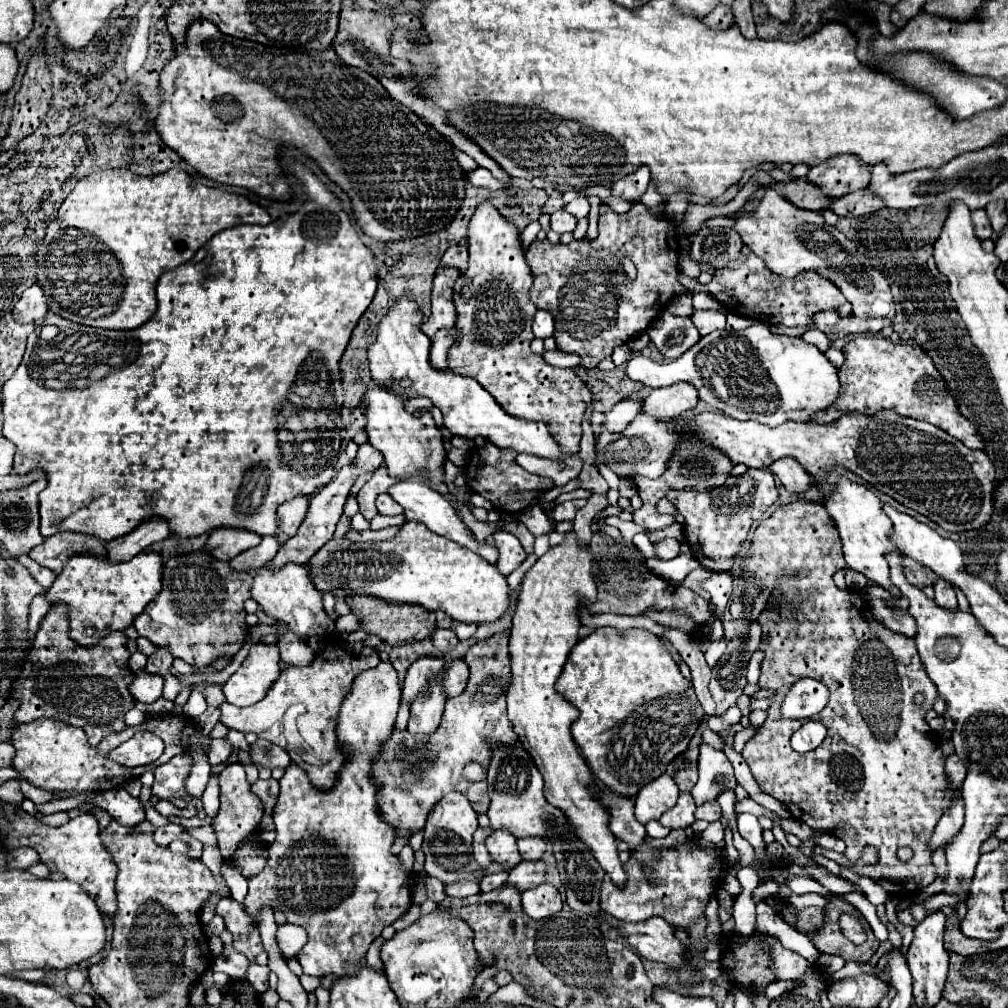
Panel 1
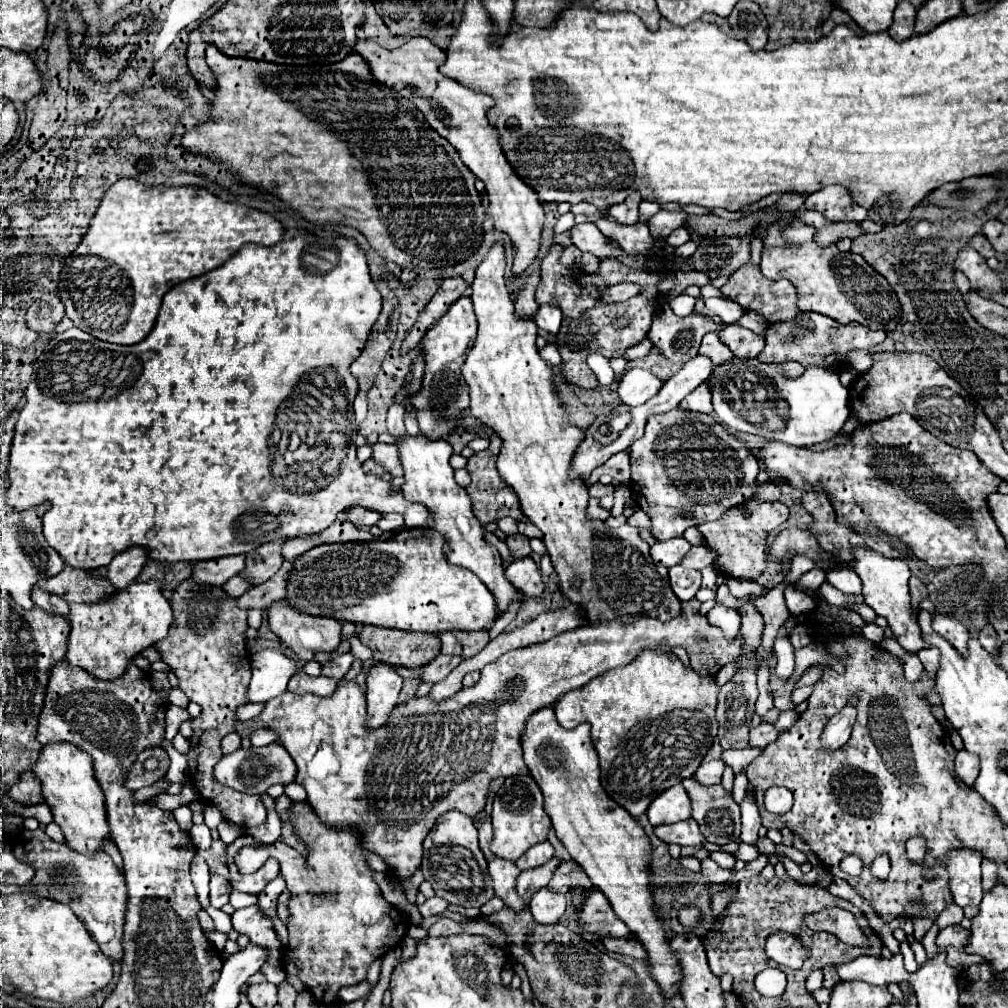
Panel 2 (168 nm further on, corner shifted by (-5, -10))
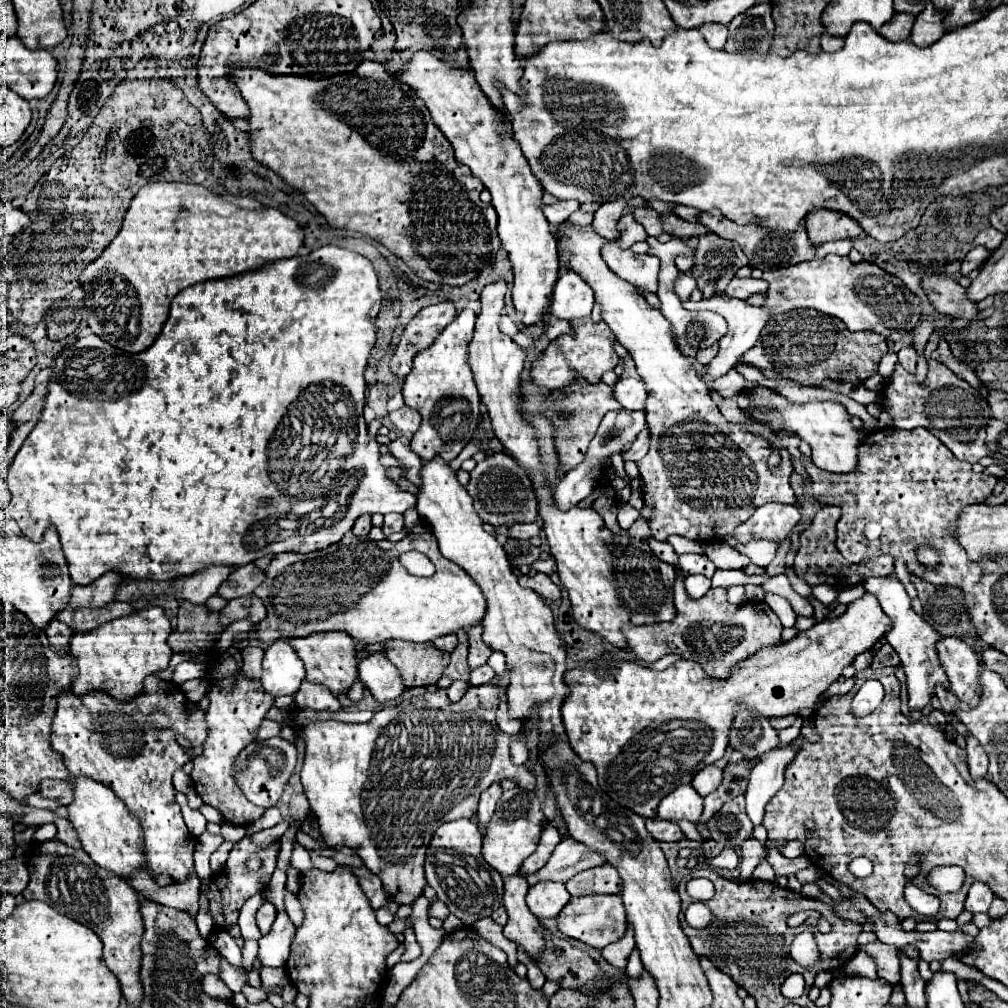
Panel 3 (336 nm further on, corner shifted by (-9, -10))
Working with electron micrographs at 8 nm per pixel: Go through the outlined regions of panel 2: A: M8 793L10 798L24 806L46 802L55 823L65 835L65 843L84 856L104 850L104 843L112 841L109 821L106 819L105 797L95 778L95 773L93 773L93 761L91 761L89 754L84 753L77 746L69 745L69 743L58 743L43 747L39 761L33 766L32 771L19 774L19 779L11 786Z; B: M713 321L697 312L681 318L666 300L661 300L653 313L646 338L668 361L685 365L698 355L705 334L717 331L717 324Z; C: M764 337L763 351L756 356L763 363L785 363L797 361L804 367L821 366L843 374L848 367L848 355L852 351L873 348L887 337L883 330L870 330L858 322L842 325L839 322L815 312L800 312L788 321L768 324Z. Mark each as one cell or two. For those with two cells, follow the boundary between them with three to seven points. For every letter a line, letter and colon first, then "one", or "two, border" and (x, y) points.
A: two, border (32, 770), (40, 782), (41, 792), (45, 801)
B: one
C: one

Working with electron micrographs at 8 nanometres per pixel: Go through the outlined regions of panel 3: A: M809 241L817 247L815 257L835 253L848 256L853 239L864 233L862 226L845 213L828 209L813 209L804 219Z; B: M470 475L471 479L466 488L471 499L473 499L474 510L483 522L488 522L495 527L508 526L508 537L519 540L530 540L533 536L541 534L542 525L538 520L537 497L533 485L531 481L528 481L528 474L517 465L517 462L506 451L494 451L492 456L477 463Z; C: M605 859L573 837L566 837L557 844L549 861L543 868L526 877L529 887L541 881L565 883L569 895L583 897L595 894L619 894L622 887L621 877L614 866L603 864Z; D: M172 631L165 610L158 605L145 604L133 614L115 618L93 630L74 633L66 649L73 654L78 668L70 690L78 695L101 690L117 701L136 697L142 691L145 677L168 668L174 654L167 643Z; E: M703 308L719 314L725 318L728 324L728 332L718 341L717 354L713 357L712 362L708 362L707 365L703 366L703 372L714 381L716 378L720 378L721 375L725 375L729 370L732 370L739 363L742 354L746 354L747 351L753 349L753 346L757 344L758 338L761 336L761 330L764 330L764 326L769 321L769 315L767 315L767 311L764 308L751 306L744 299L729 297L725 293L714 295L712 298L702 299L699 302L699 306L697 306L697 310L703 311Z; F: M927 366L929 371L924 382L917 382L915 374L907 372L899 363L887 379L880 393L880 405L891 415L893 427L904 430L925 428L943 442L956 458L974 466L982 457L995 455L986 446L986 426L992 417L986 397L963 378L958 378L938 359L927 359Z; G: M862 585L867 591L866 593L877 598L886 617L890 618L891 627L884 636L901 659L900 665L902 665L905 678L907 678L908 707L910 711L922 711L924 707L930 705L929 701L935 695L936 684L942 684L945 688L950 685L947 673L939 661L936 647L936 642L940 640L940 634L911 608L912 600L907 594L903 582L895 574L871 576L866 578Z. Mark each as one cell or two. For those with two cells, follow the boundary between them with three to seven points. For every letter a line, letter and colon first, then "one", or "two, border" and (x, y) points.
A: two, border (852, 239), (831, 240), (823, 242), (818, 247)
B: two, border (537, 520), (513, 523), (509, 527)
C: two, border (603, 864), (575, 873), (564, 882)
D: one
E: one
F: one
G: one

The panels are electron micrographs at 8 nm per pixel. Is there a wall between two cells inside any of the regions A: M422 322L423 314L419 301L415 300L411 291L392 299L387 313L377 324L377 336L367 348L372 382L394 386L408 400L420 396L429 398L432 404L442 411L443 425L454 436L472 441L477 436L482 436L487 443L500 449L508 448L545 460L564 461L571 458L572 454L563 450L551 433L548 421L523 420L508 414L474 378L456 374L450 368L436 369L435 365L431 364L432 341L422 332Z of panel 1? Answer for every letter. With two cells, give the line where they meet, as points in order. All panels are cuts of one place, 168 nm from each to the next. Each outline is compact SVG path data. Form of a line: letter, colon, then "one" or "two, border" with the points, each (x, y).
A: one

